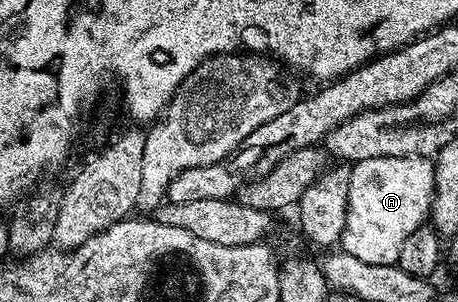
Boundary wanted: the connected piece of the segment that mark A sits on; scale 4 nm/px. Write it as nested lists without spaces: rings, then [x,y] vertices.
[[[385,156],[357,161],[350,169],[346,221],[340,241],[341,251],[369,264],[397,264],[400,246],[412,230],[423,227],[434,202],[434,162],[429,156]]]

